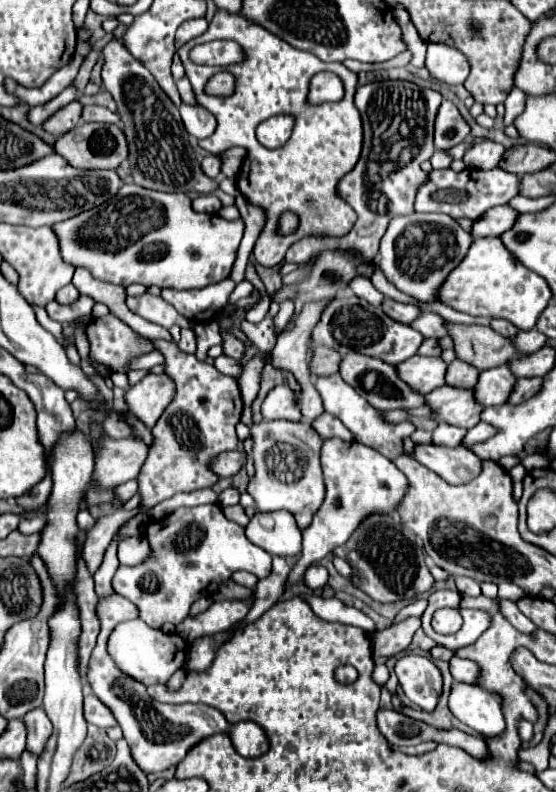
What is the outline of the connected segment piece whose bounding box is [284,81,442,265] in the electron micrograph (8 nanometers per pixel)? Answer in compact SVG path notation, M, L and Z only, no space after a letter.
M374 81L356 89L354 103L364 123L364 145L358 165L338 183L338 197L356 211L358 221L346 237L304 237L287 250L285 262L306 263L322 249L360 251L372 261L388 221L396 215L414 213L416 189L426 179L420 163L434 155L434 117L442 103L442 95L408 81Z

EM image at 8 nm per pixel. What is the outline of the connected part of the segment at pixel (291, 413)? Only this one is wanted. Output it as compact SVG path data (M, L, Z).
M278 385L268 393L268 397L262 403L262 417L264 419L288 419L288 421L302 419L300 407L288 385Z

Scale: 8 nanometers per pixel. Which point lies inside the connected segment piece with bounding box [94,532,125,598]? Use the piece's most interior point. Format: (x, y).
(103, 577)

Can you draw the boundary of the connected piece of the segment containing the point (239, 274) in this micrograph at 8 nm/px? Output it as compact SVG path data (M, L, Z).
M244 195L236 197L236 207L240 209L240 215L244 220L245 230L241 243L238 248L237 258L230 275L236 283L244 280L244 273L252 253L256 239L262 231L262 225L265 223L266 211L252 201L248 201Z

